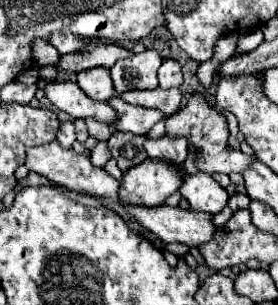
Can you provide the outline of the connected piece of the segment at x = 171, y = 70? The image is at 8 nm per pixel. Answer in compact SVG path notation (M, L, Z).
M163 60L159 68L159 88L175 88L183 82L181 64L177 60Z

